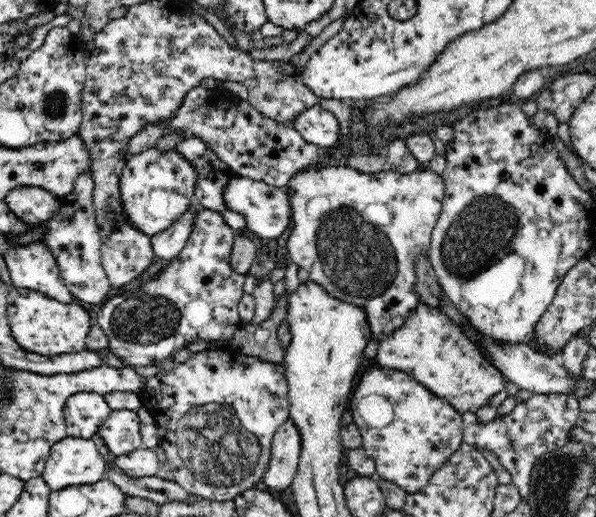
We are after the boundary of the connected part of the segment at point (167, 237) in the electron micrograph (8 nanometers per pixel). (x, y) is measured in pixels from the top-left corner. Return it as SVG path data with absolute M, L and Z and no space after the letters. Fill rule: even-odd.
M193 201L186 214L176 219L168 229L154 235L151 240L151 246L153 247L154 255L158 259L171 260L179 254L192 231L194 216L202 208L202 206Z

